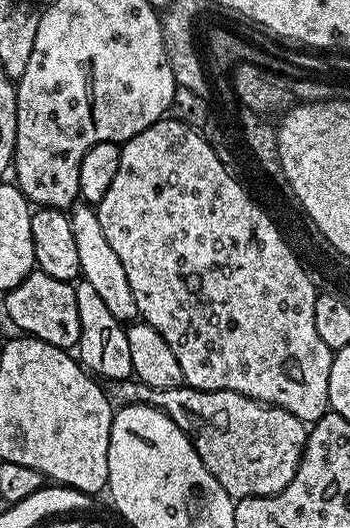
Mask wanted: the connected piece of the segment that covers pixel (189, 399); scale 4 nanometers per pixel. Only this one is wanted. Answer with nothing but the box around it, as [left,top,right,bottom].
[104,378,309,501]

